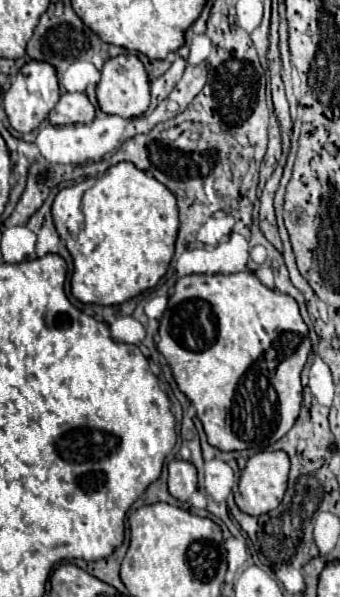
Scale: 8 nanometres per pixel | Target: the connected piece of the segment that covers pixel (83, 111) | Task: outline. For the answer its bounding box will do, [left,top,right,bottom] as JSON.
[48,93,96,125]

